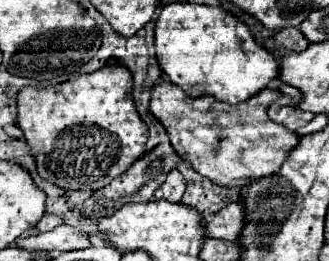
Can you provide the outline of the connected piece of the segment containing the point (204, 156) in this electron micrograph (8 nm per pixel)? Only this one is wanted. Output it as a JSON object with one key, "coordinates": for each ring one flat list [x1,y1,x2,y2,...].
{"coordinates":[[161,83,151,93,151,107,149,109,165,125,173,149,183,159,187,159,199,175,211,179,213,183,217,183,221,187,239,187,241,189,241,187,251,185,253,181,259,181,271,173,277,173,281,169,283,161,289,157,289,153,299,143,297,133,291,133,287,127,271,121,267,115,269,105,281,97,283,97,281,91,265,89,265,91,261,91,261,95,255,95,249,101,237,103,237,107,229,107,227,103,217,103,215,99,209,99,209,97,189,99,177,85]]}

